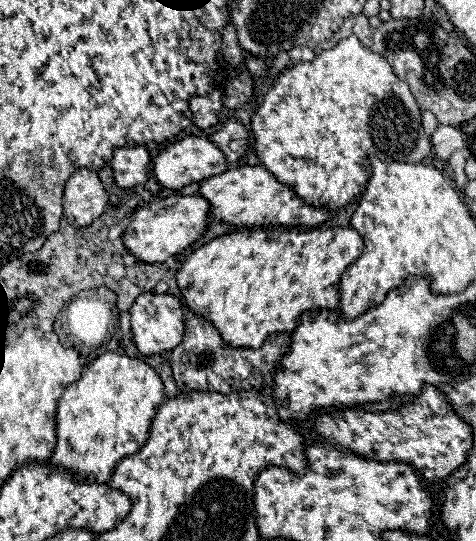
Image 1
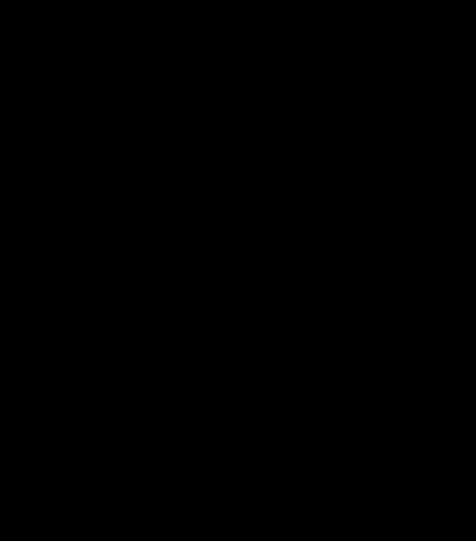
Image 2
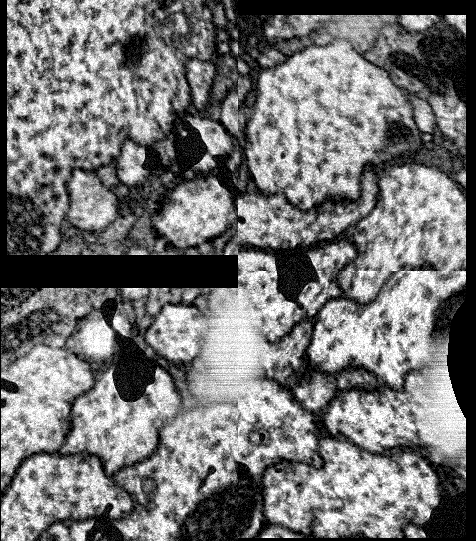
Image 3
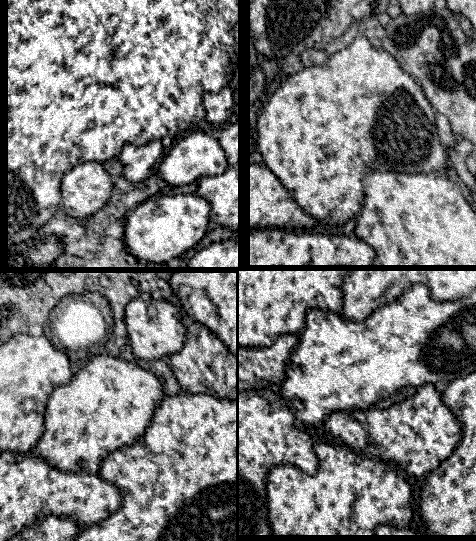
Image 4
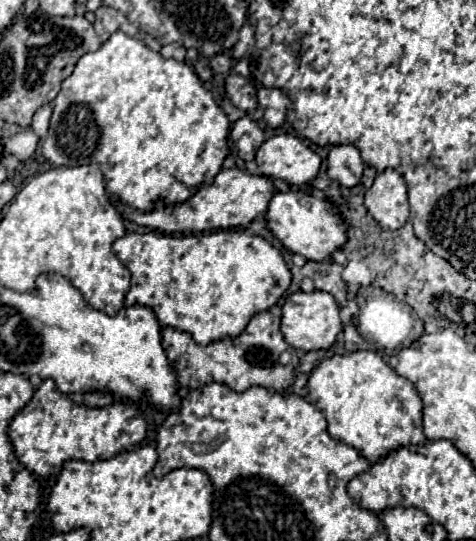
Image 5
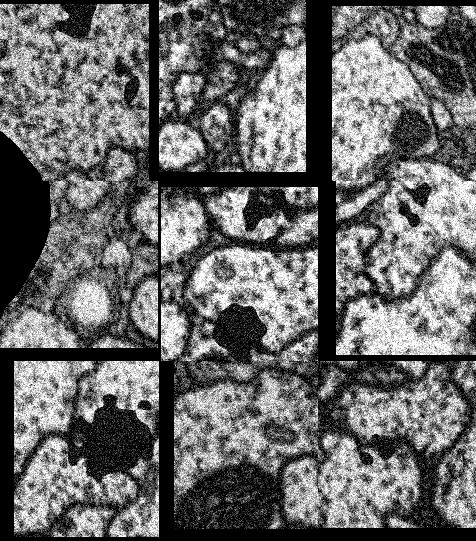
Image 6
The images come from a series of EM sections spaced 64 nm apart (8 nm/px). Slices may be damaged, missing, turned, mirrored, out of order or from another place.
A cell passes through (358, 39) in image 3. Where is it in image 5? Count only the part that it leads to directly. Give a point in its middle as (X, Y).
(108, 20)

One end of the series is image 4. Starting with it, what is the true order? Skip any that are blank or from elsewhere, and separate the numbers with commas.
4, 1, 5, 6, 3

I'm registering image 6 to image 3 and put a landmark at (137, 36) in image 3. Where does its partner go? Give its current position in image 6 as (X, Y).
(129, 62)

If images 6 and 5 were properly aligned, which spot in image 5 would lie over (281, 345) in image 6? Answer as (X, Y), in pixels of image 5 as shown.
(193, 337)

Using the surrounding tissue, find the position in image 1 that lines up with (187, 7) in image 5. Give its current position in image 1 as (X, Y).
(285, 9)

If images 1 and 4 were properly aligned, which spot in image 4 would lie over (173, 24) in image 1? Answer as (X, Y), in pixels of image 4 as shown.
(192, 18)

